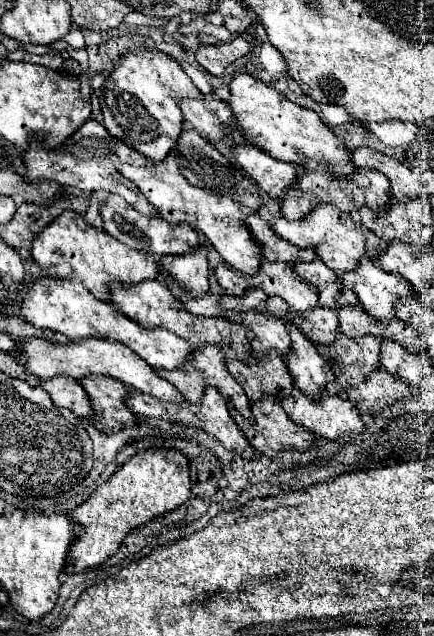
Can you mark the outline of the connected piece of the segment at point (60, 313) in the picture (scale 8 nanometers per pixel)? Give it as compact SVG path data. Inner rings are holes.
M35 279L31 283L31 289L25 301L21 303L21 315L35 327L59 331L75 341L81 341L87 337L101 337L107 341L125 343L131 351L135 351L141 359L145 359L151 367L157 367L157 369L167 369L167 371L181 369L189 361L189 355L193 353L189 343L185 343L185 339L181 339L179 335L173 335L171 331L165 331L165 329L149 331L133 323L131 319L121 315L115 303L111 301L105 303L105 301L95 299L91 291L77 279L71 279L71 281L69 279Z

